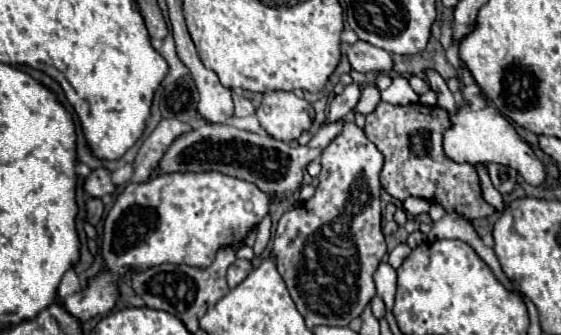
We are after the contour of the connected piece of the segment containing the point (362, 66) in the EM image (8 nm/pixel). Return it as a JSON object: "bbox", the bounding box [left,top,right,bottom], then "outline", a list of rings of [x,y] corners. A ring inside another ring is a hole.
{"bbox":[347,41,393,73],"outline":[[[357,41],[353,43],[347,51],[347,61],[349,65],[359,71],[359,73],[369,73],[369,71],[389,71],[393,69],[393,61],[391,61],[391,55],[385,51],[385,49],[379,49],[379,47],[373,47],[371,43],[365,43],[365,41]]]}

